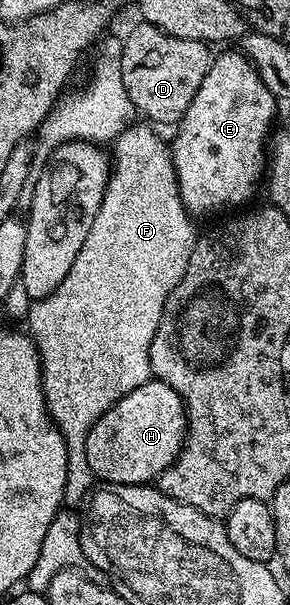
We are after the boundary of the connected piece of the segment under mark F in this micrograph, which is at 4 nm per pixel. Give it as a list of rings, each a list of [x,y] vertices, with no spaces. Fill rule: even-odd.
[[[141,123],[125,128],[112,141],[114,152],[110,180],[106,183],[96,222],[92,222],[92,230],[88,230],[88,238],[84,238],[84,246],[80,246],[80,254],[76,254],[76,262],[72,262],[68,278],[64,278],[52,294],[29,305],[28,335],[37,346],[42,363],[46,408],[66,443],[68,466],[64,504],[67,509],[77,509],[77,504],[81,505],[91,495],[96,484],[94,471],[92,466],[88,466],[86,457],[86,439],[92,426],[117,400],[124,398],[124,394],[136,390],[136,386],[144,386],[151,379],[152,338],[156,334],[156,326],[160,326],[168,294],[172,294],[180,278],[184,278],[184,270],[188,270],[188,258],[192,258],[196,239],[195,221],[180,198],[178,175],[167,141],[162,141],[153,127]]]

